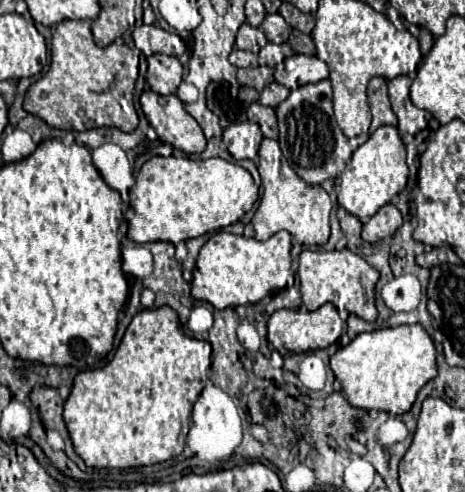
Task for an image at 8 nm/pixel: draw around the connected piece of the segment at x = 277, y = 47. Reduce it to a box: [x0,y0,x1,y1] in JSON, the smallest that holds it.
[260,42,292,68]

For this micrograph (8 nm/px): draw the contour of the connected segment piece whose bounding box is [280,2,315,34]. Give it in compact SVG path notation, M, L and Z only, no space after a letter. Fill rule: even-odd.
M282 2L280 6L280 16L296 30L304 32L304 34L310 34L312 28L315 26L315 18L312 14L304 14L300 12L296 6L292 6L290 2Z

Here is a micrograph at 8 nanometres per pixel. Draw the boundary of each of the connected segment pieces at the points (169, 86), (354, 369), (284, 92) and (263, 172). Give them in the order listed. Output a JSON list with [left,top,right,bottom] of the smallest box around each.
[[146,54,182,96],[330,324,436,416],[260,82,290,108],[252,138,330,246]]

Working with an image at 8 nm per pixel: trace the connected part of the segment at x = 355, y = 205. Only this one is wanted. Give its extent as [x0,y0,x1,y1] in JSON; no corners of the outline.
[337,126,408,222]

